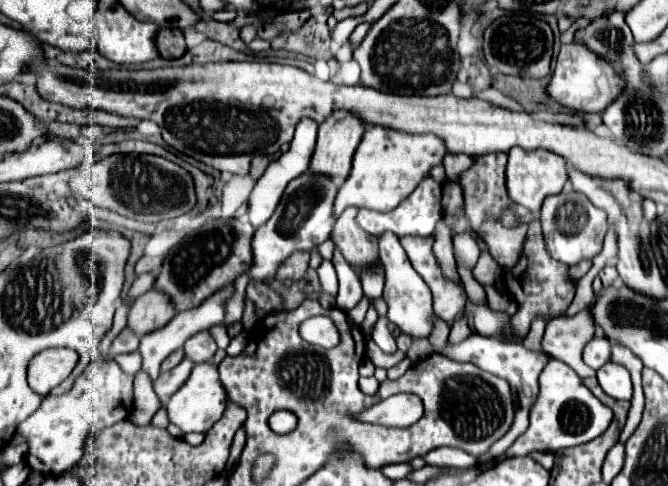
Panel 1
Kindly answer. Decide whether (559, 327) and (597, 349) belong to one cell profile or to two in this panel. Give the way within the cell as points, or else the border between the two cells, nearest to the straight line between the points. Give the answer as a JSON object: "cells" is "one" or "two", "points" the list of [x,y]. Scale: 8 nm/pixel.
{"cells":"two","points":[[594,337],[592,341],[585,345],[582,352],[582,360],[585,365],[596,370]]}

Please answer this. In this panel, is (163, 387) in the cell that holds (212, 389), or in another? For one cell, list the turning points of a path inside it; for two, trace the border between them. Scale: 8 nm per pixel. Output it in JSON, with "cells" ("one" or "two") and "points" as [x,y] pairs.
{"cells":"two","points":[[163,403],[166,403],[183,386],[183,383],[187,382],[196,364]]}

